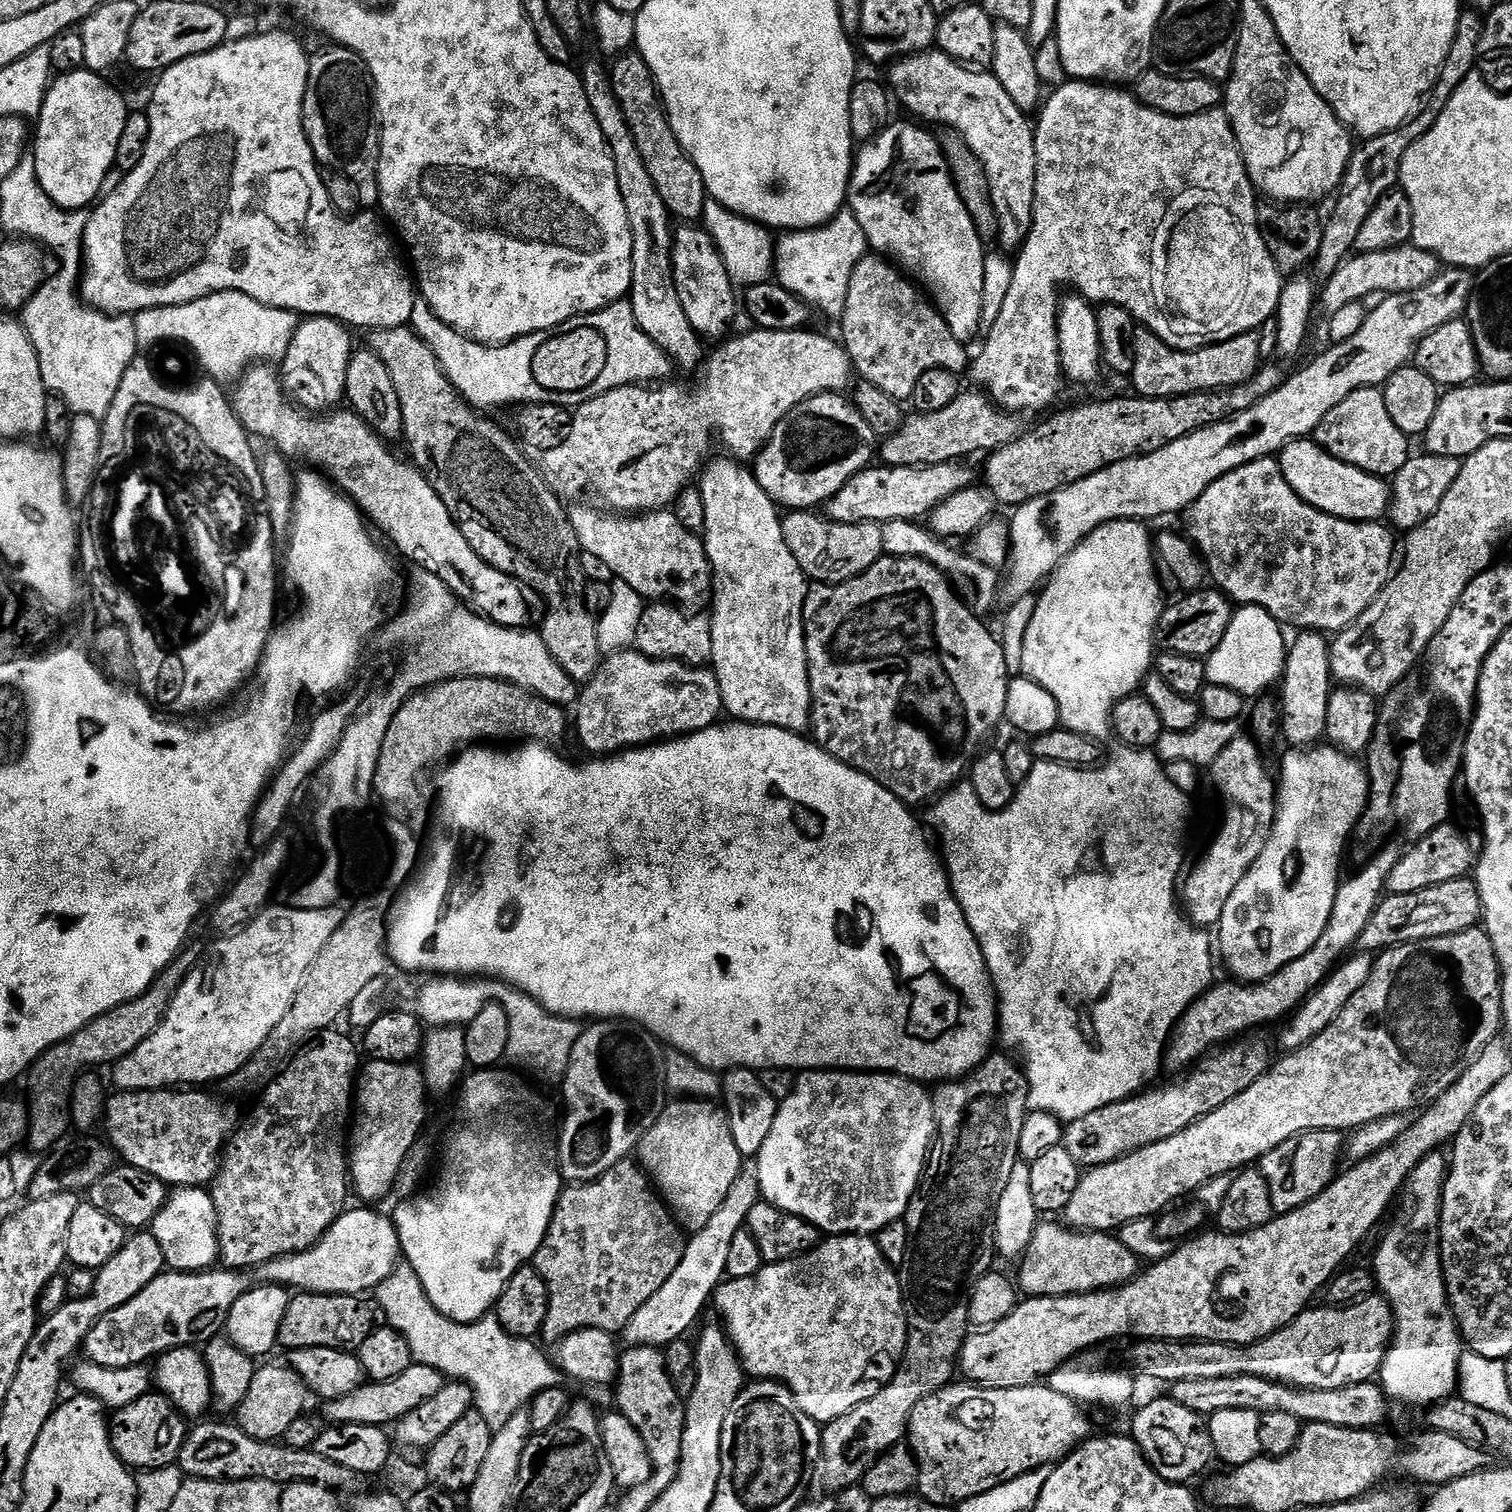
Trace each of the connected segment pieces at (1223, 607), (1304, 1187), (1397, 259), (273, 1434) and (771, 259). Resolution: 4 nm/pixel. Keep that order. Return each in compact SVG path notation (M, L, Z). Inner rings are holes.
M1215 587L1192 590L1181 595L1177 604L1169 603L1160 614L1160 620L1154 629L1154 644L1160 652L1173 652L1207 658L1222 642L1226 630L1232 621L1233 601Z
M1304 1132L1282 1142L1282 1146L1274 1146L1274 1150L1258 1162L1258 1171L1266 1178L1270 1190L1273 1213L1293 1212L1318 1198L1318 1194L1322 1194L1322 1190L1336 1179L1336 1163L1340 1156L1342 1160L1342 1136L1339 1132Z
M1409 242L1402 248L1391 248L1381 252L1361 252L1344 261L1333 276L1327 277L1328 284L1318 296L1319 307L1325 308L1325 313L1331 314L1342 310L1347 304L1361 303L1366 294L1375 291L1384 291L1387 294L1394 292L1409 292L1426 286L1442 271L1442 261L1434 254L1417 248Z
M264 1362L257 1367L254 1382L250 1382L250 1390L234 1413L234 1423L250 1438L273 1443L283 1441L294 1418L305 1415L307 1408L304 1407L310 1401L310 1393L306 1382L302 1382L302 1378L298 1378L296 1371L288 1367L287 1363L268 1363L272 1362Z
M711 198L704 207L702 224L712 235L712 240L730 274L733 285L766 284L773 279L776 267L776 240L773 233L763 224L757 220L748 220L737 212L732 212Z

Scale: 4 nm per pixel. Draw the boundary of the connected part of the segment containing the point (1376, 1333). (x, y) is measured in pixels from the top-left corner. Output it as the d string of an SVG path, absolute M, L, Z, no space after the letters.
M1373 1294L1357 1304L1343 1306L1309 1307L1266 1339L1253 1344L1219 1344L1209 1340L1141 1340L1132 1348L1132 1364L1144 1376L1161 1380L1164 1386L1174 1382L1190 1382L1198 1378L1234 1378L1234 1374L1254 1374L1258 1378L1277 1380L1293 1388L1338 1390L1342 1386L1367 1384L1377 1379L1384 1355L1392 1343L1394 1317L1392 1308L1383 1295Z

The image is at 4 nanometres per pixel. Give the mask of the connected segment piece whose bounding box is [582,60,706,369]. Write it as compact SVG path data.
M592 60L582 68L582 79L586 102L590 102L590 110L594 110L594 118L598 118L608 153L614 158L618 190L622 190L622 202L626 202L626 218L630 218L630 230L634 238L630 303L634 318L640 329L669 356L677 369L699 369L706 356L703 348L705 345L702 337L690 326L686 310L682 310L682 302L672 277L673 221L662 202L662 194L658 194L658 186L654 186L650 179L646 162L642 162L642 154L638 154L638 146L634 146L634 134L630 134L626 114L622 114L622 106L612 89L609 69Z

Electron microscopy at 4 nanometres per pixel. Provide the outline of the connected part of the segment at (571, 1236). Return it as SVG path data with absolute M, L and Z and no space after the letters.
M635 1159L619 1160L614 1166L610 1166L610 1170L606 1170L606 1174L602 1174L597 1180L576 1182L571 1186L565 1187L561 1191L558 1202L556 1203L556 1209L552 1215L552 1221L548 1227L546 1238L542 1242L542 1246L538 1246L534 1257L536 1273L540 1275L542 1282L546 1282L546 1290L548 1291L546 1322L542 1329L543 1339L546 1338L552 1340L551 1342L559 1342L583 1328L597 1328L603 1332L619 1333L634 1318L634 1314L637 1314L638 1310L646 1302L649 1302L654 1294L658 1294L658 1290L662 1288L662 1284L677 1269L678 1264L682 1260L685 1243L686 1233L684 1229L676 1223L675 1216L668 1211L664 1201L660 1199L655 1187L650 1183L648 1173L640 1167Z

